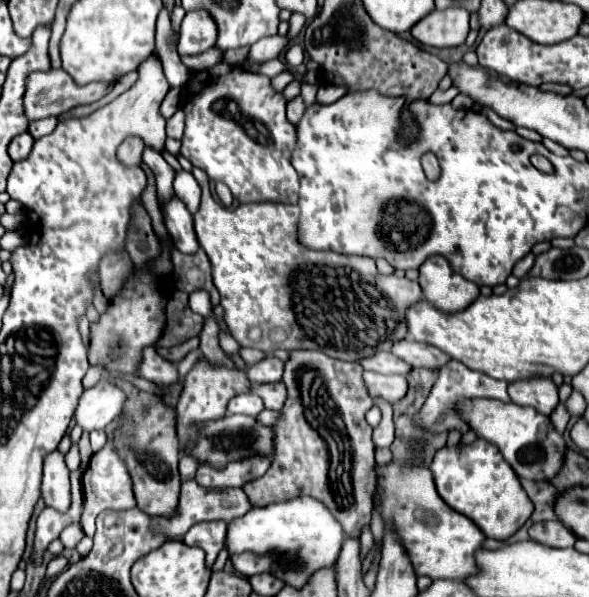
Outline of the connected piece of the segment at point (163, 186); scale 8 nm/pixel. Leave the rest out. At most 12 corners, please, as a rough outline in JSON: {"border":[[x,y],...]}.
{"border":[[145,149],[143,163],[153,171],[157,201],[171,201],[175,169],[153,149]]}

